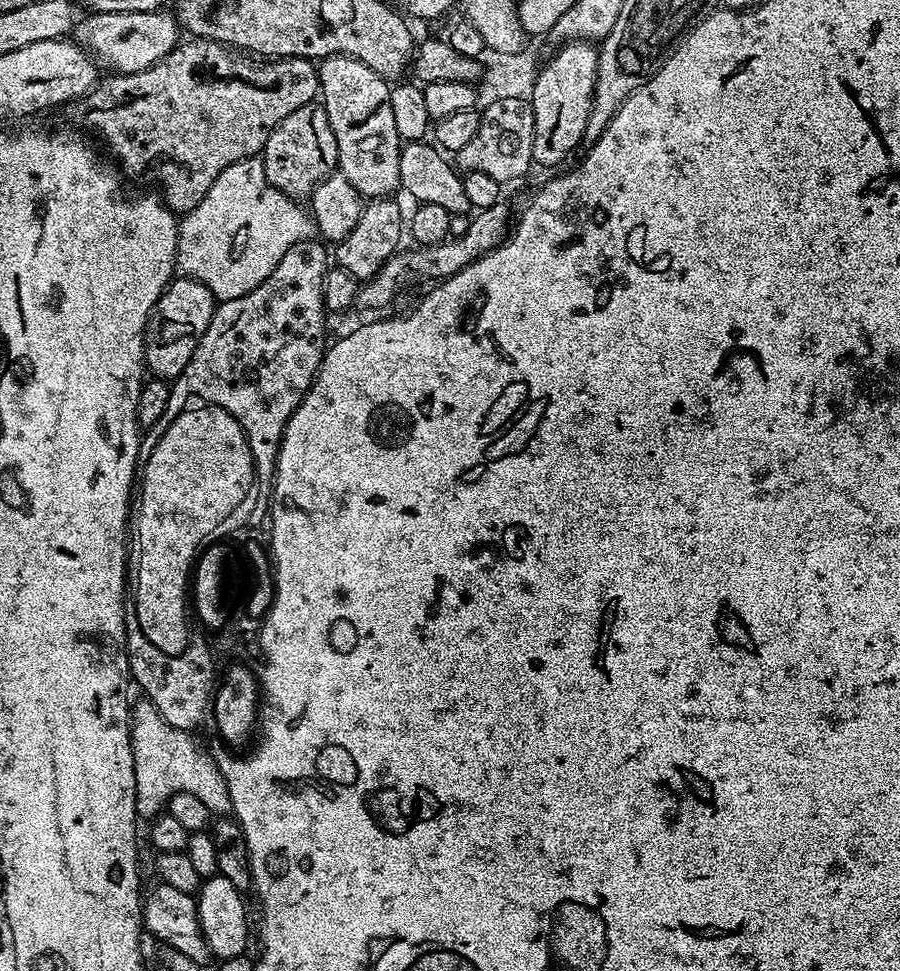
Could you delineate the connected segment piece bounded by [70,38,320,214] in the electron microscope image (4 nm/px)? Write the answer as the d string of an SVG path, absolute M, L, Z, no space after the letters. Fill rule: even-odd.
M203 38L185 39L166 58L146 70L109 77L109 80L101 79L85 96L72 101L72 116L82 127L104 139L105 146L112 151L111 159L127 179L129 176L132 180L153 180L161 188L164 203L177 214L194 210L226 166L260 156L274 126L286 114L294 114L298 106L313 103L320 92L317 65L305 56L263 60Z

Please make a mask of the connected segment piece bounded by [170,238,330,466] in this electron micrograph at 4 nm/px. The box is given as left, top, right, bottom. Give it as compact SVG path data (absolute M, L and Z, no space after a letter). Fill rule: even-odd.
M316 238L300 240L290 246L286 254L282 254L282 262L278 262L262 286L250 290L250 294L242 294L242 298L217 303L216 313L210 318L210 326L206 326L206 334L202 334L186 370L182 370L179 379L170 388L173 401L197 396L200 399L197 401L225 408L236 419L238 426L242 426L250 446L252 463L257 466L262 463L275 465L282 434L294 410L298 410L302 398L310 390L312 379L326 351L324 279L330 267L330 252L323 246Z

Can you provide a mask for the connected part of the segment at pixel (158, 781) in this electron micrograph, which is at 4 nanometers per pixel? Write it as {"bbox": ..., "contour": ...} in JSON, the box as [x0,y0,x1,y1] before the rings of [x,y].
{"bbox":[130,698,232,818],"contour":[[[140,698],[140,701],[133,703],[130,708],[130,723],[132,725],[132,753],[134,754],[134,778],[136,779],[136,814],[137,817],[155,818],[167,809],[170,798],[174,794],[185,792],[194,794],[202,806],[206,806],[209,813],[228,814],[231,813],[232,803],[230,802],[230,790],[226,786],[226,778],[222,774],[219,763],[211,760],[206,753],[200,752],[198,745],[192,741],[192,732],[183,732],[181,728],[170,726],[162,714],[152,705],[147,698]]]}

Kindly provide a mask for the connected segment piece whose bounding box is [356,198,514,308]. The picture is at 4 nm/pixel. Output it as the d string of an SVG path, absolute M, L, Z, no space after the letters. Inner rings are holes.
M501 198L489 208L477 211L471 217L466 234L449 235L447 240L437 244L421 244L397 250L378 270L378 274L374 274L357 287L356 304L364 308L384 308L411 280L432 280L431 282L445 280L446 277L453 276L468 264L473 264L479 256L493 252L507 238L510 225L514 220L514 208L512 212L506 200Z

